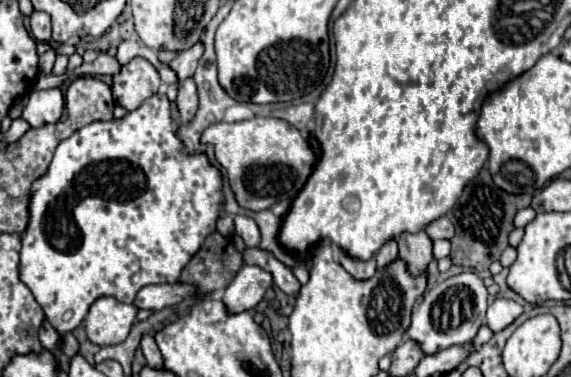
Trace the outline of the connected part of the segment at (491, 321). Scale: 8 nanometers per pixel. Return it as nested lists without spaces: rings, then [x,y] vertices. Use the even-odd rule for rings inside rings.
[[[495,299],[489,309],[487,309],[487,317],[485,317],[485,325],[497,333],[501,329],[505,329],[507,325],[511,325],[519,315],[523,313],[523,307],[511,299]]]

